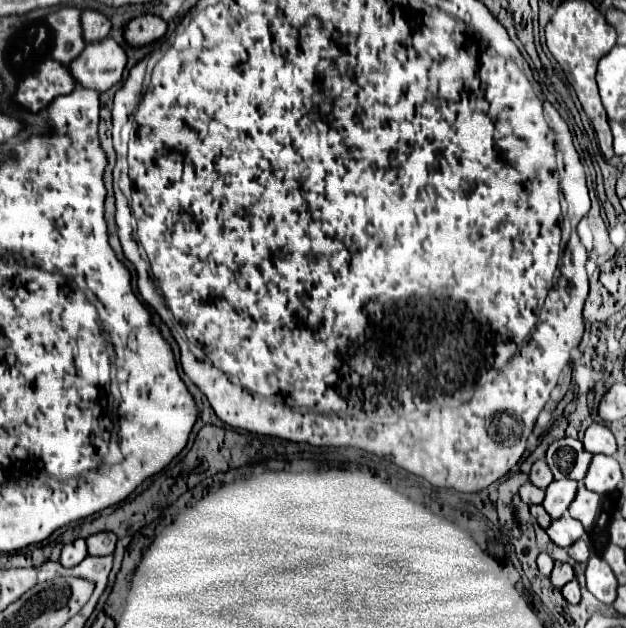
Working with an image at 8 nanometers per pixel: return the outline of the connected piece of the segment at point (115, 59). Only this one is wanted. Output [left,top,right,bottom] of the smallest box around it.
[69,38,127,92]

